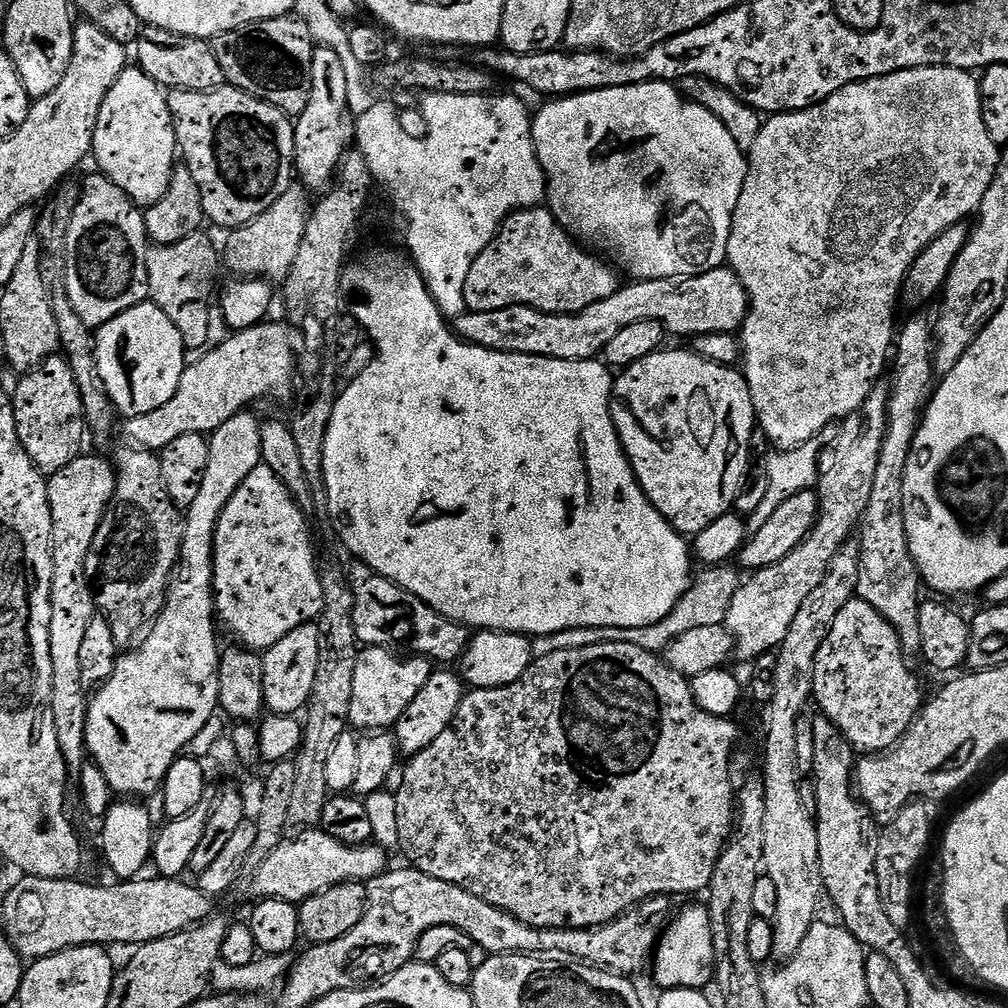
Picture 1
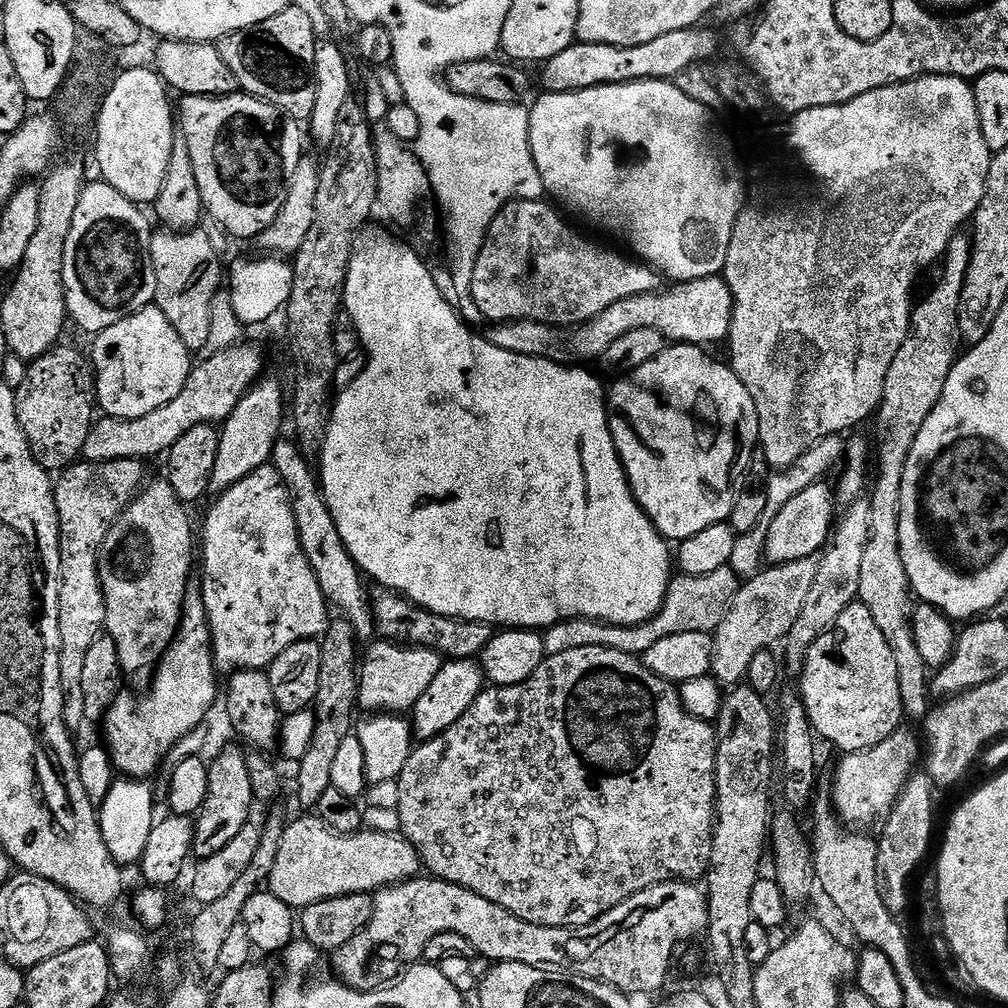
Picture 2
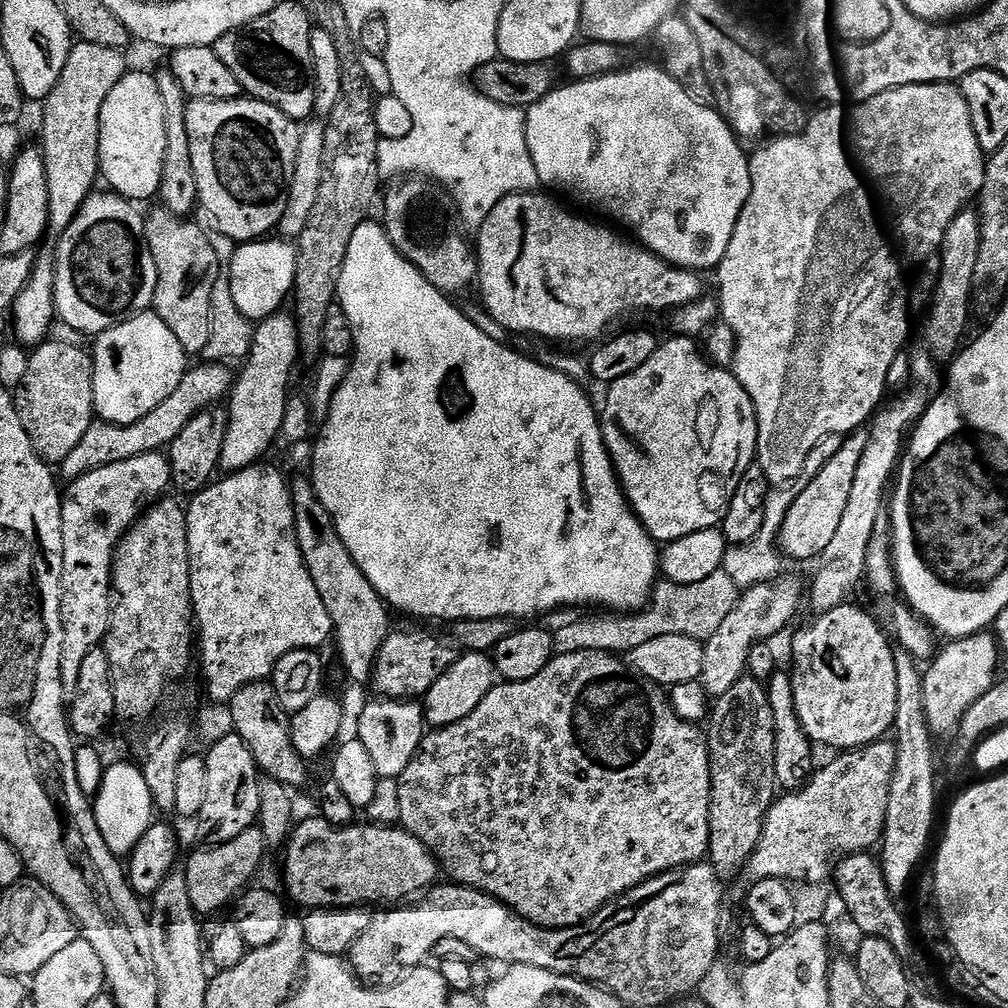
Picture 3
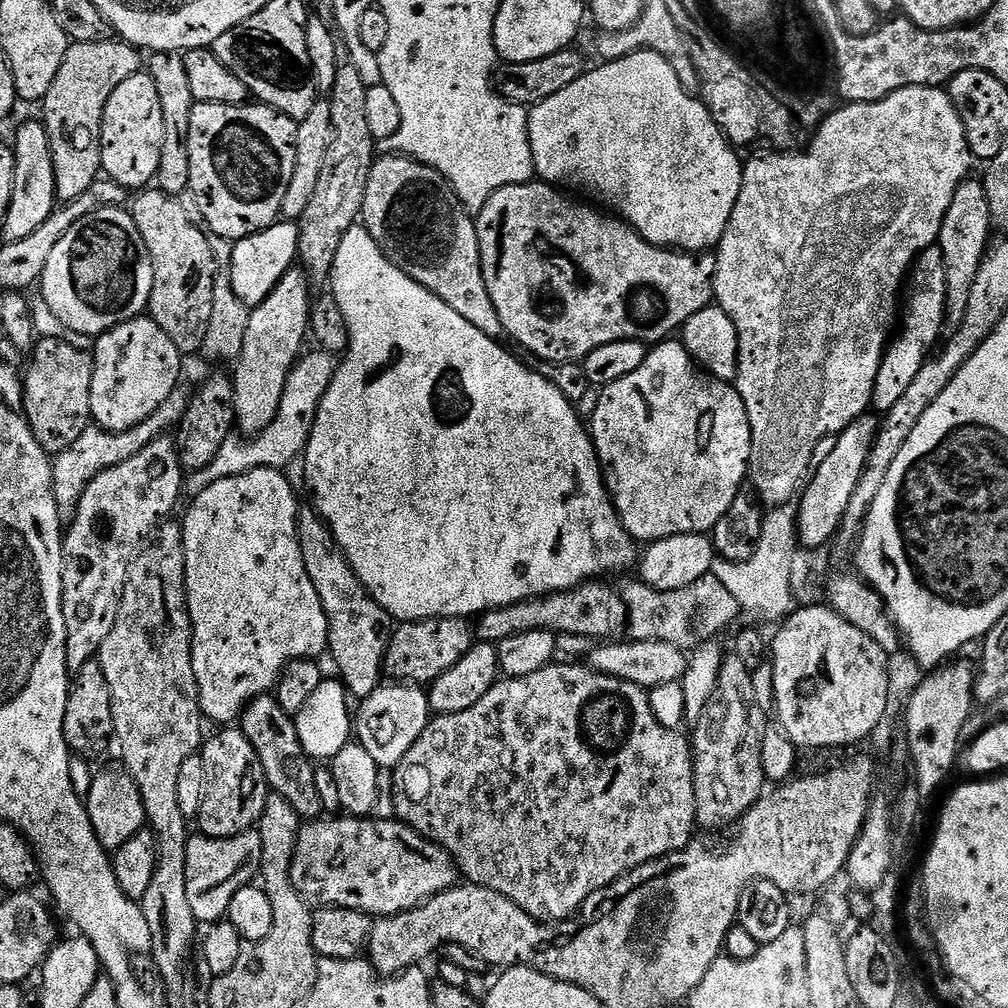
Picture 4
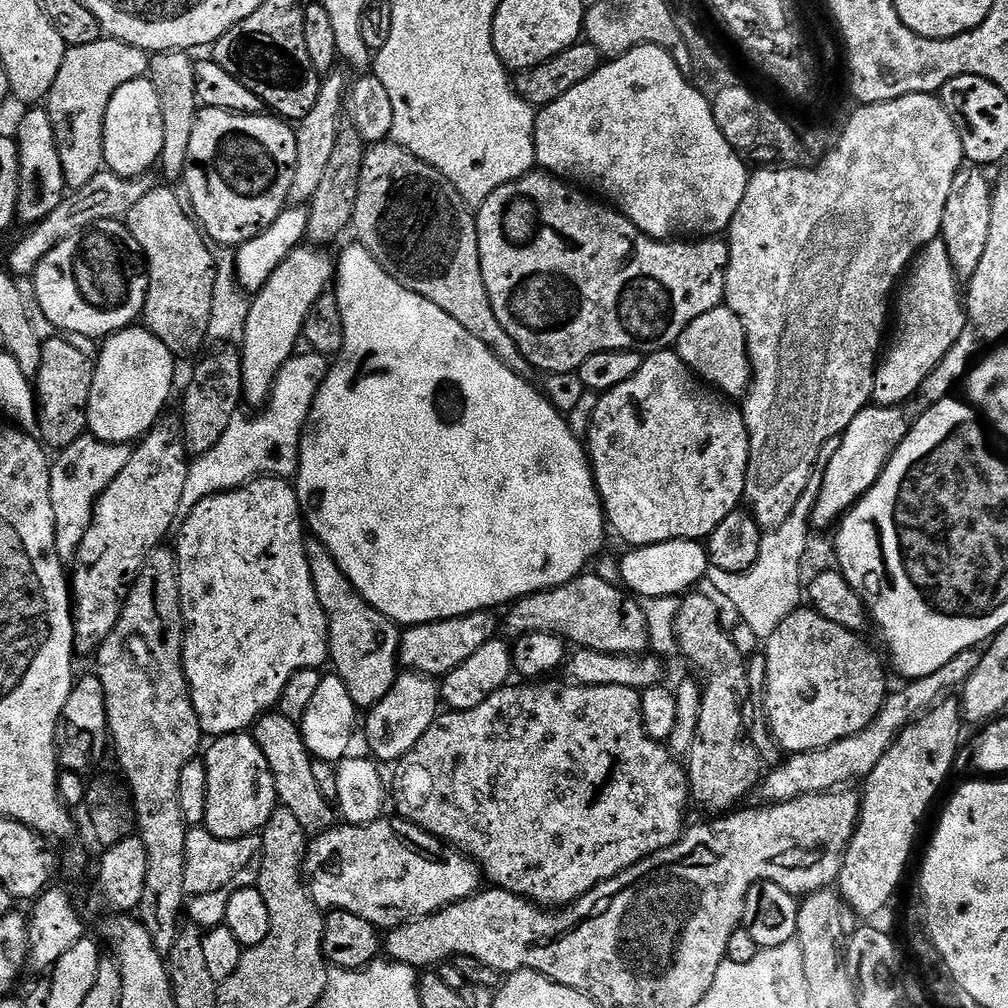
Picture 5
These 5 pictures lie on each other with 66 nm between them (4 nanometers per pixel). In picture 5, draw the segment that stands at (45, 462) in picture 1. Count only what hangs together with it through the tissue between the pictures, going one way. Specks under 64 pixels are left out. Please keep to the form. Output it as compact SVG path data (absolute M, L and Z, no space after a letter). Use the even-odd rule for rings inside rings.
M50 338L44 340L42 366L34 381L34 391L38 405L38 432L43 443L49 449L56 448L55 450L69 448L77 438L85 435L88 426L90 386L92 385L92 373L94 371L94 360L91 355L88 357L78 345L71 344L71 342L76 343L71 339L60 339L64 340L50 340Z

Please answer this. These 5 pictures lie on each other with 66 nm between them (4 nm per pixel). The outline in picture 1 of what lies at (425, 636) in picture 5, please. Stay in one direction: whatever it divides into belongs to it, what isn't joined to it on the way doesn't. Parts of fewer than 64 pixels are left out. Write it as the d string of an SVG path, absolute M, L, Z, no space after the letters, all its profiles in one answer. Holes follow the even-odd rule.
M364 646L358 654L358 662L354 666L354 690L350 694L349 725L353 729L388 730L400 721L402 714L418 698L418 690L426 686L432 676L434 664L431 659L419 654L413 660L403 660L395 656L388 646Z

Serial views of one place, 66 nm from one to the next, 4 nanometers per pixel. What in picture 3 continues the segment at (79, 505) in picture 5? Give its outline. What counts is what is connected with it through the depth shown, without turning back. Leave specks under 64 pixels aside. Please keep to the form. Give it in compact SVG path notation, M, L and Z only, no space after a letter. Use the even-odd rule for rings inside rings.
M204 362L201 365L201 368L189 367L178 390L174 390L174 394L170 394L170 398L166 398L162 406L154 406L154 410L150 410L146 418L138 418L138 422L133 424L107 424L105 420L97 419L90 426L90 430L86 430L82 442L78 442L78 446L74 446L74 451L64 460L62 471L65 481L71 482L90 470L129 460L138 454L167 449L182 432L183 427L190 422L190 418L223 401L234 383L233 373L228 373L228 368L223 363Z

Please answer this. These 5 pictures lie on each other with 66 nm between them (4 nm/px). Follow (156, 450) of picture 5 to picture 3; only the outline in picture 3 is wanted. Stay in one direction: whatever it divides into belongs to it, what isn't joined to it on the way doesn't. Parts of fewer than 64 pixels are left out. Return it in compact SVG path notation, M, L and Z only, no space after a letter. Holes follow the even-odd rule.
M163 451L138 454L129 460L114 462L98 470L90 470L67 485L60 505L62 506L62 578L60 579L60 613L62 614L62 666L60 677L65 697L71 698L78 686L78 673L86 654L101 647L108 628L112 624L114 589L112 587L112 560L120 538L140 519L149 506L157 503L165 495L167 488L173 487L172 467Z

